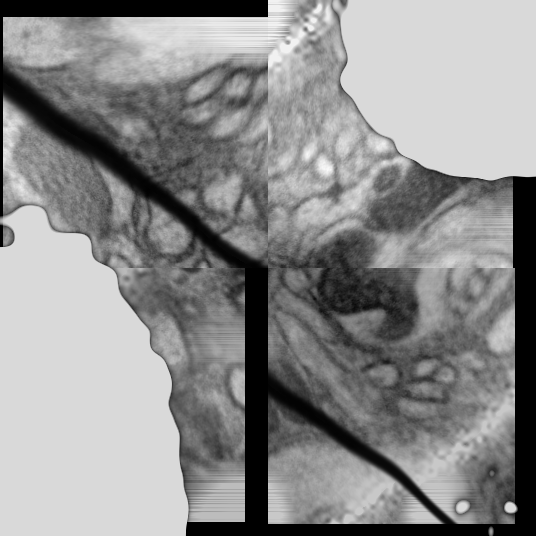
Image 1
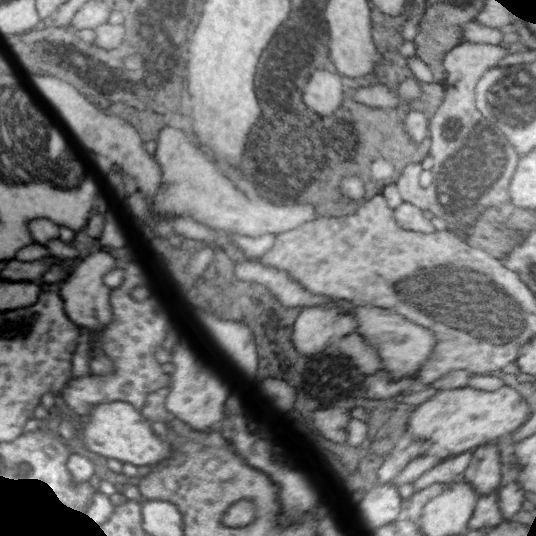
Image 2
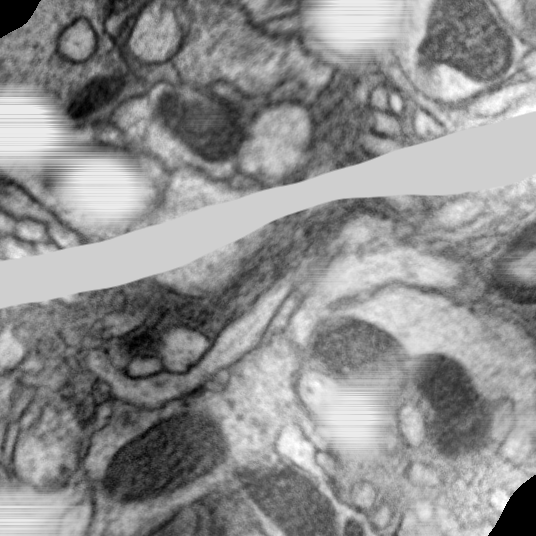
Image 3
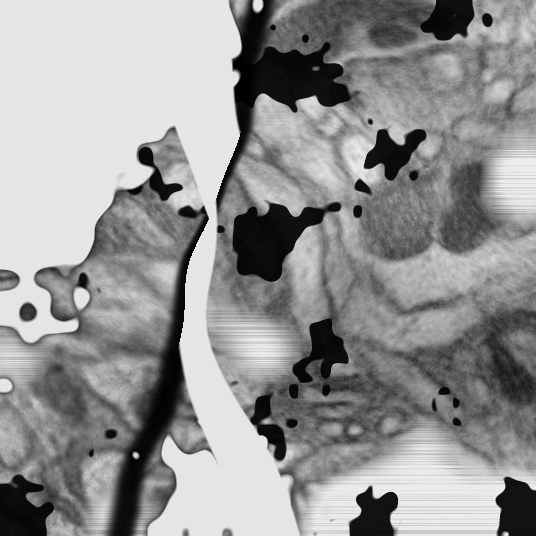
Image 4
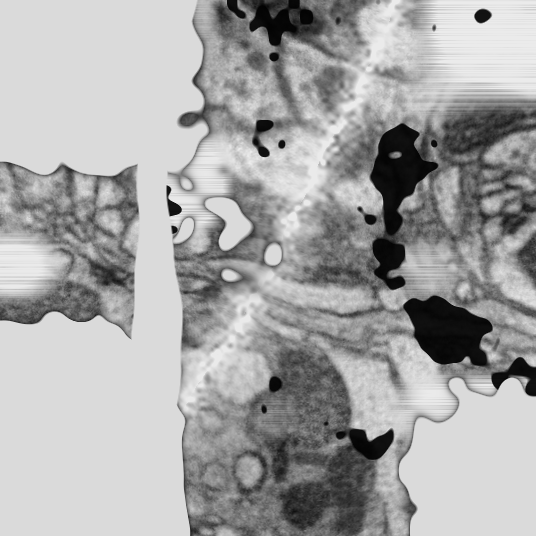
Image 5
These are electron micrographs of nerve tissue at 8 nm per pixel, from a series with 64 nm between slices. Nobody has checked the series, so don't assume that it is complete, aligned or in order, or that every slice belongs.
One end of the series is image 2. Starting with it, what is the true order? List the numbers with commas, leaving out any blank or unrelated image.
2, 1, 3, 4, 5

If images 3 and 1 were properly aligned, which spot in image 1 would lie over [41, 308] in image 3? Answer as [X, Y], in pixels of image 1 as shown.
[220, 142]

